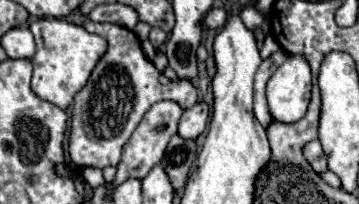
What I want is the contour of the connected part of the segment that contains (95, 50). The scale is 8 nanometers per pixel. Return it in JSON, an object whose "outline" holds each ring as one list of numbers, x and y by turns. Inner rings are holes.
{"outline":[[44,17,44,19,32,21,30,31,34,33,36,47,38,47,36,55,32,57,32,65,34,65,32,91,40,99,44,99,60,109,66,109,72,103,74,95,86,85,88,75,92,73,100,55,104,55,106,41,100,35,88,33,80,25,74,25,66,19,54,19,54,17]]}

